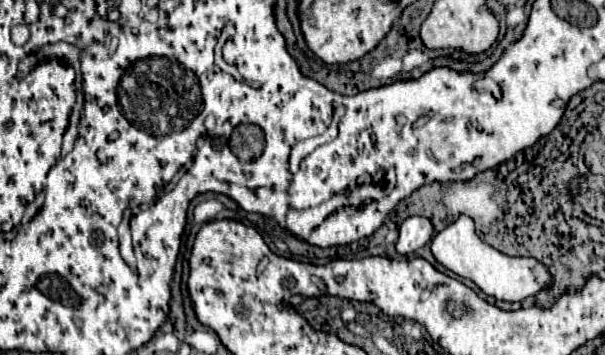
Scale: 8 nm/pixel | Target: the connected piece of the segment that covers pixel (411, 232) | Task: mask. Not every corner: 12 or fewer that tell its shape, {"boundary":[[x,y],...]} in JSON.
{"boundary":[[410,216],[400,226],[395,248],[410,255],[430,242],[428,218]]}

